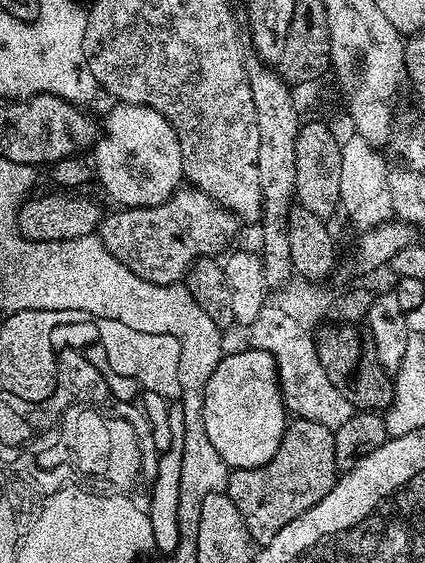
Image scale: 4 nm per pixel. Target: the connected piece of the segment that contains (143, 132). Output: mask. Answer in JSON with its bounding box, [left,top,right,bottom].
[94,102,184,208]

